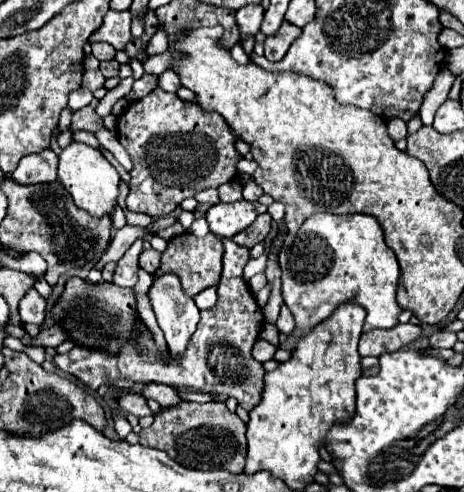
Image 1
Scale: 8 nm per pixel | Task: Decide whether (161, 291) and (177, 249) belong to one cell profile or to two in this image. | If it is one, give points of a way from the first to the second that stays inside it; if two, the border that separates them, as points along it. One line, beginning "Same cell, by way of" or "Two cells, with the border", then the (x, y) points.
Two cells, with the border (154, 280), (158, 279), (158, 276), (166, 275), (166, 272), (174, 272), (174, 274), (180, 279), (182, 292), (184, 292), (185, 295), (194, 298)

